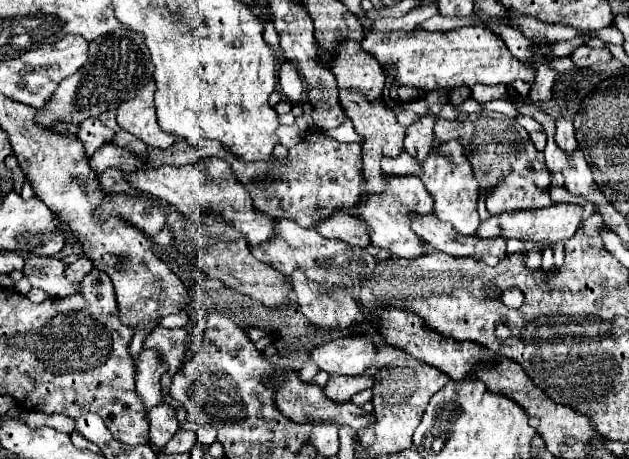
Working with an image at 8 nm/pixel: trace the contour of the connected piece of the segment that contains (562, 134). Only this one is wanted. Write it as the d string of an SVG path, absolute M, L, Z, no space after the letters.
M558 119L556 121L556 143L558 143L558 147L564 151L564 153L568 153L568 155L572 155L576 149L578 149L578 141L576 141L576 133L574 133L574 127L572 127L572 121L568 121L568 119Z

